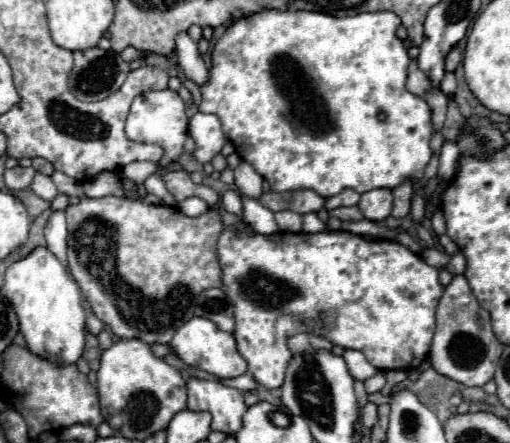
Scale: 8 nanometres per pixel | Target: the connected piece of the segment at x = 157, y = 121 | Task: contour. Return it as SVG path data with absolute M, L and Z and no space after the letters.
M166 88L166 90L150 90L142 96L136 96L126 120L126 136L134 142L146 142L146 144L158 144L164 150L164 156L160 164L164 168L176 164L184 152L184 140L188 138L188 116L186 116L186 104L178 96L178 92Z

